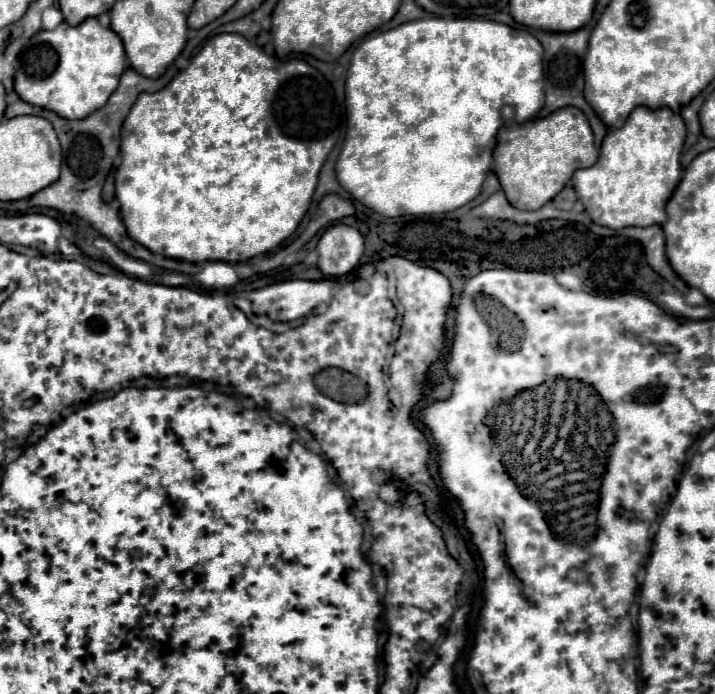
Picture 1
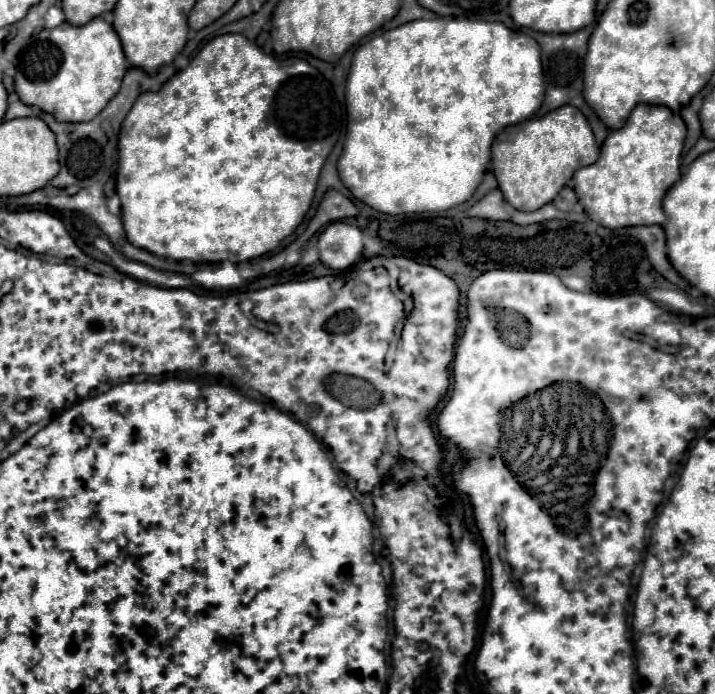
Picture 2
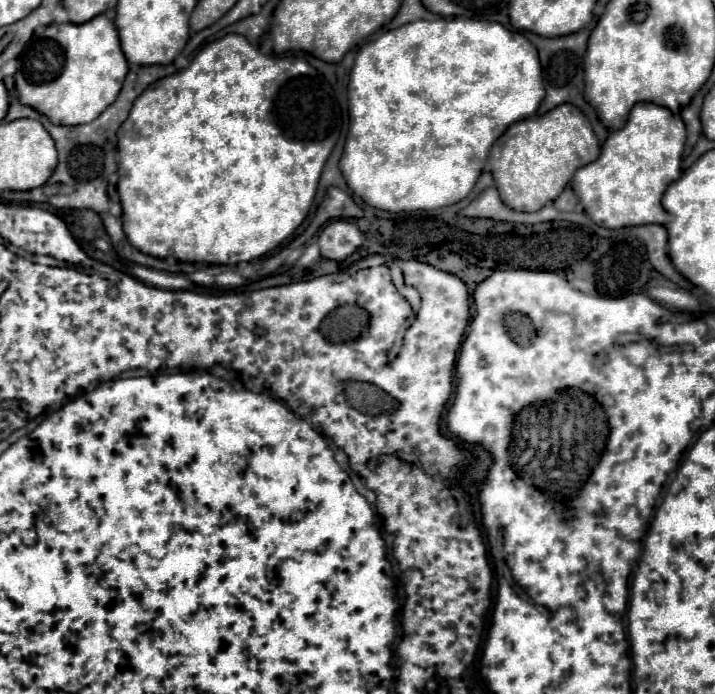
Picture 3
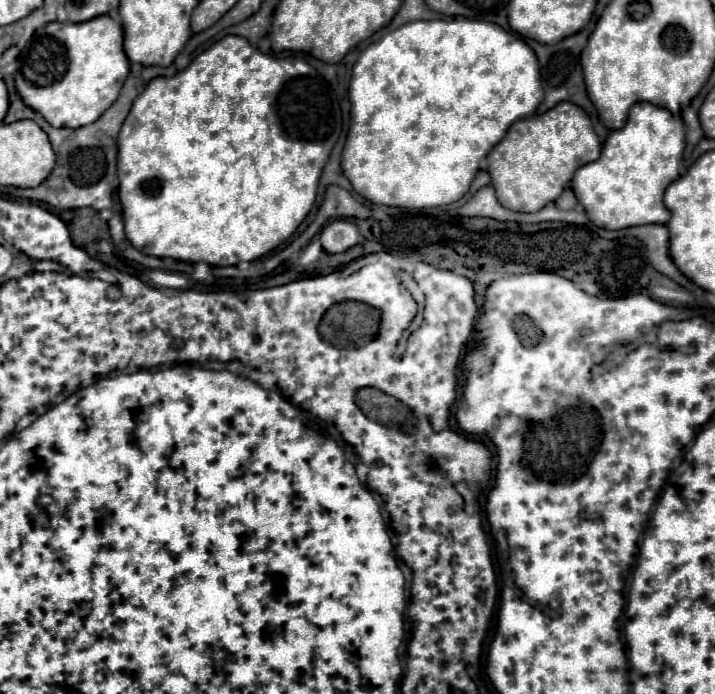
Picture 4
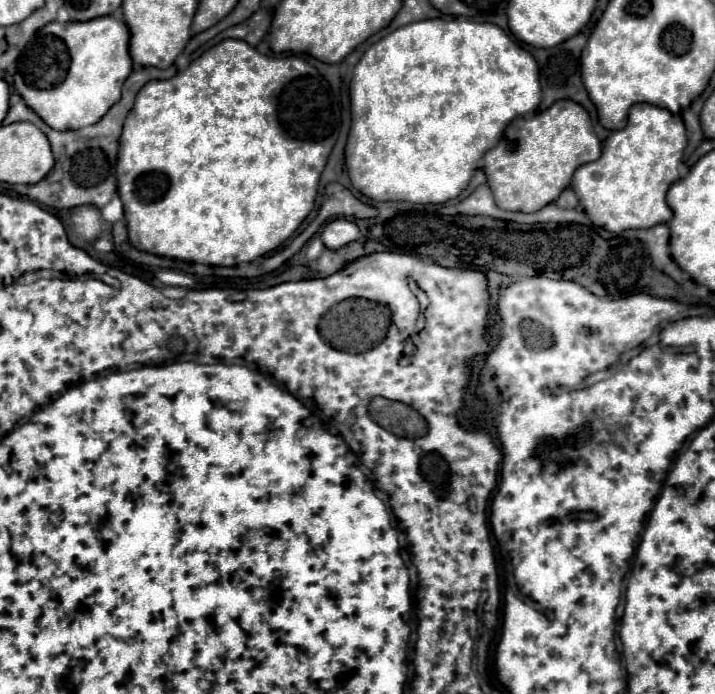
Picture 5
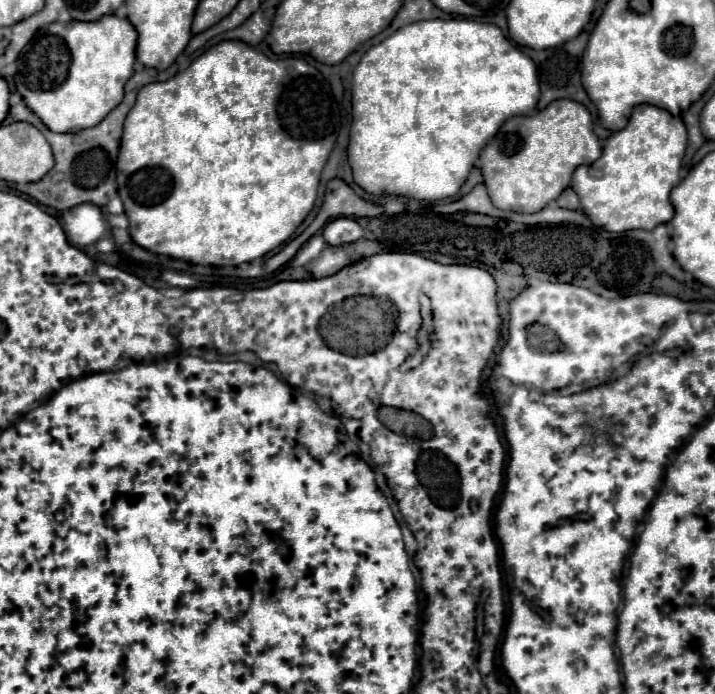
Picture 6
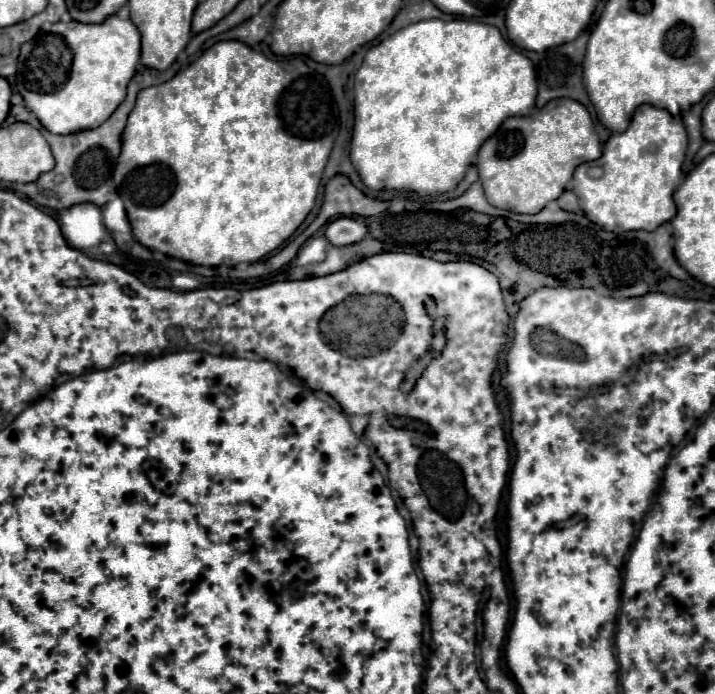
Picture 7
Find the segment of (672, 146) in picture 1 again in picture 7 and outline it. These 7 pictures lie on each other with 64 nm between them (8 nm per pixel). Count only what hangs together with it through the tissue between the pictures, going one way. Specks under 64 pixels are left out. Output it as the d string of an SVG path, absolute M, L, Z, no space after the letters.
M642 104L636 108L628 130L620 134L612 134L604 144L604 152L598 160L580 164L572 178L572 192L580 200L580 208L596 226L608 232L628 232L628 230L656 230L660 224L668 222L676 214L676 206L672 200L672 192L682 181L682 162L686 152L686 128L681 116L672 116L666 110L654 108L650 104Z

